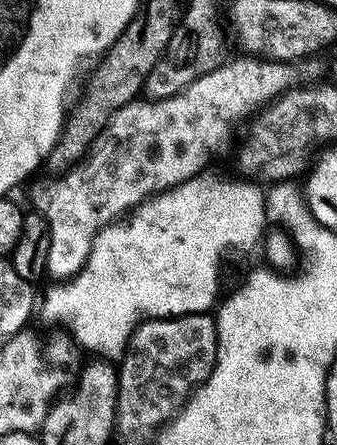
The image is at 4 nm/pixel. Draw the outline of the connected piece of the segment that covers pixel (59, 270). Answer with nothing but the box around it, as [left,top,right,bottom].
[31,55,300,283]

